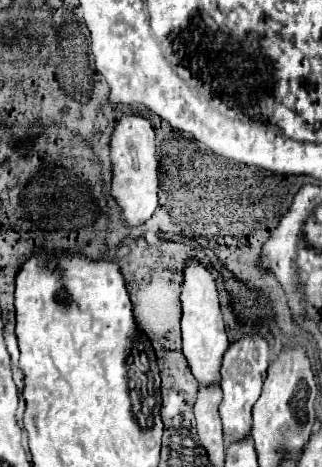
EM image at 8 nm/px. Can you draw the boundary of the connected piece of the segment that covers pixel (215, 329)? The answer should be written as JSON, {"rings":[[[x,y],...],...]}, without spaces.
{"rings":[[[190,259],[184,265],[184,281],[182,281],[182,349],[184,355],[192,367],[192,375],[198,379],[200,385],[206,383],[218,383],[220,381],[220,365],[222,365],[222,353],[228,349],[228,337],[226,327],[222,321],[220,301],[218,301],[218,283],[202,261]]]}

